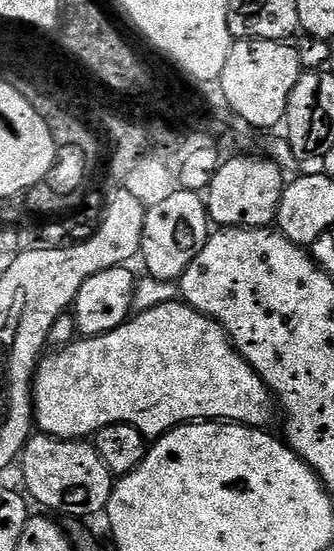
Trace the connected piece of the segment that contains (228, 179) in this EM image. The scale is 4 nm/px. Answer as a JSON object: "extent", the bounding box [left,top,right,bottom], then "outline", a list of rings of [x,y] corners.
{"extent":[204,154,284,228],"outline":[[[234,154],[234,157],[223,159],[216,170],[209,188],[204,193],[206,210],[215,225],[222,228],[269,228],[277,221],[278,203],[284,187],[284,172],[271,160],[262,159],[253,154]]]}

